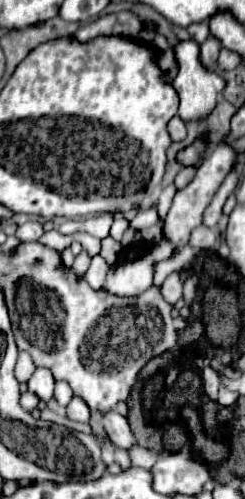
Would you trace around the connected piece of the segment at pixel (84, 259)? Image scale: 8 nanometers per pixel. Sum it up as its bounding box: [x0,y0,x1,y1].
[72,252,90,278]

